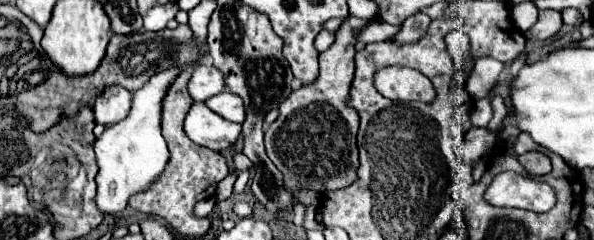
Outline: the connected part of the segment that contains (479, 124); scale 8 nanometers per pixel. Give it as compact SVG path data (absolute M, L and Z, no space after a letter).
M482 98L474 104L472 110L472 124L476 128L486 128L486 124L492 120L492 106L490 106L490 98Z

